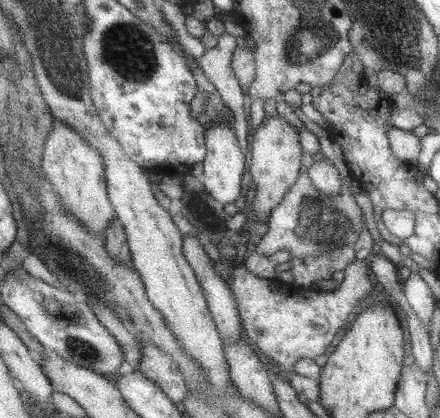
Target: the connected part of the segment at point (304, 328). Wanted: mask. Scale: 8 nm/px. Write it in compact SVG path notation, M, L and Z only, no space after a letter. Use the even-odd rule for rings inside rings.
M355 260L343 270L343 279L338 287L320 291L293 287L276 276L271 279L256 276L244 265L238 268L231 266L228 285L246 340L258 348L257 353L272 360L280 374L289 380L294 374L294 363L301 358L313 359L324 354L326 346L348 320L356 303L368 299L369 294L375 292L368 277L369 268L366 260Z

